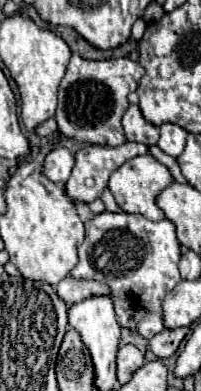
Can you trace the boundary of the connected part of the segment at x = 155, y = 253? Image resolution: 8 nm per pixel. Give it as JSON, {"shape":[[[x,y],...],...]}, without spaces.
{"shape":[[[103,211],[95,215],[91,221],[85,223],[87,235],[85,241],[79,247],[79,263],[71,271],[73,279],[95,279],[101,281],[109,287],[109,297],[115,305],[115,315],[117,323],[123,329],[129,329],[145,339],[151,339],[159,331],[165,329],[163,325],[163,297],[181,281],[177,263],[179,263],[179,241],[175,237],[175,227],[169,219],[163,221],[149,221],[143,215],[131,215],[125,211],[119,213],[109,213]]]}

